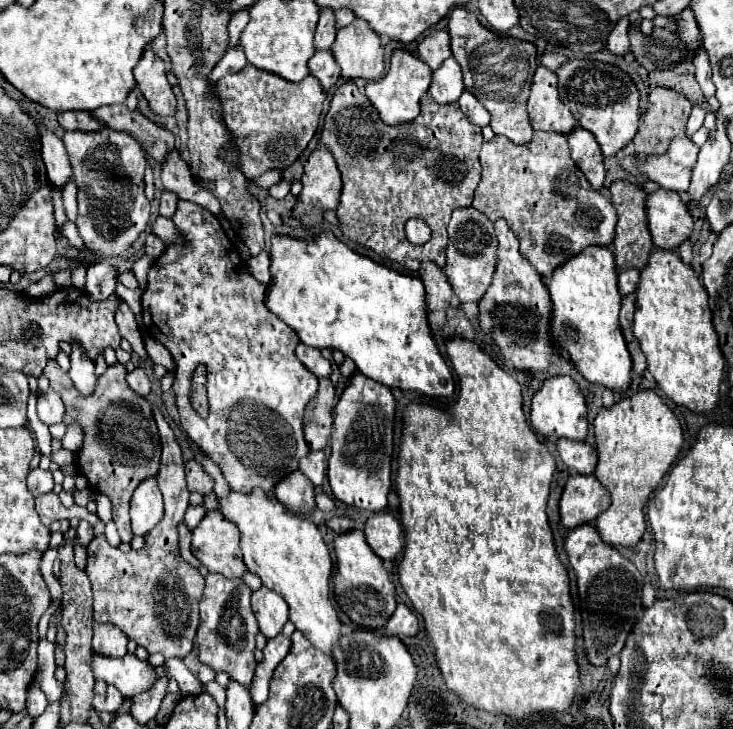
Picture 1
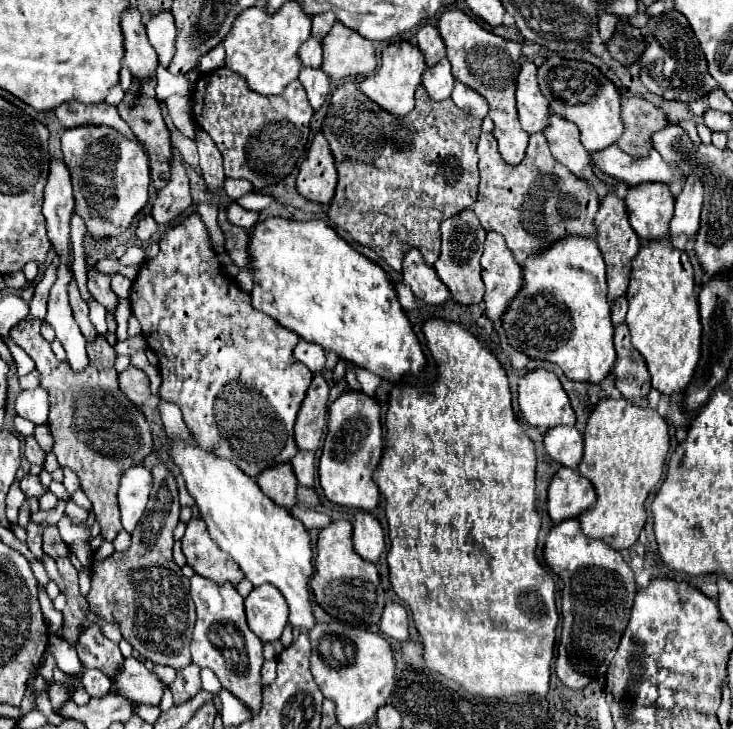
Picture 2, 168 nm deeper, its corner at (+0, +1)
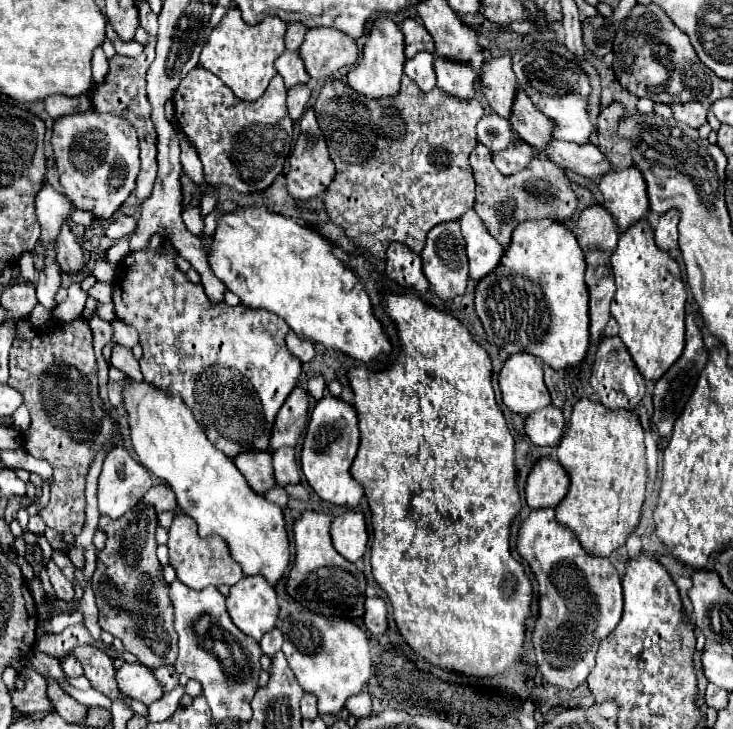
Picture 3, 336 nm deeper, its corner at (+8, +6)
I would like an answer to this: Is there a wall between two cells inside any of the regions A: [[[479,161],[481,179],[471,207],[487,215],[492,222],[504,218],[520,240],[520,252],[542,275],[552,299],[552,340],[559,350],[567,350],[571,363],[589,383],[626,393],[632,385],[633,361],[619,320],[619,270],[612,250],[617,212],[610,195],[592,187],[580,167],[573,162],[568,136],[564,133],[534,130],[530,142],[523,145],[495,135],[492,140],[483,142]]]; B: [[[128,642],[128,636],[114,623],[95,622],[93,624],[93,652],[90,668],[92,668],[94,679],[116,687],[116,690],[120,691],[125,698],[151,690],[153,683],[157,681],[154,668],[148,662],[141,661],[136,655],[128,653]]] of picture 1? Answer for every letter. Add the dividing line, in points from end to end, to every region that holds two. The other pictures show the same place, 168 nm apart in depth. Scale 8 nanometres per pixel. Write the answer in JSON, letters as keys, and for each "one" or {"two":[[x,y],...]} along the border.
{"A":{"two":[[611,247],[609,245],[588,246],[561,264],[548,279],[543,279]]},"B":{"two":[[92,652],[106,654],[109,657],[120,657],[127,652]]}}

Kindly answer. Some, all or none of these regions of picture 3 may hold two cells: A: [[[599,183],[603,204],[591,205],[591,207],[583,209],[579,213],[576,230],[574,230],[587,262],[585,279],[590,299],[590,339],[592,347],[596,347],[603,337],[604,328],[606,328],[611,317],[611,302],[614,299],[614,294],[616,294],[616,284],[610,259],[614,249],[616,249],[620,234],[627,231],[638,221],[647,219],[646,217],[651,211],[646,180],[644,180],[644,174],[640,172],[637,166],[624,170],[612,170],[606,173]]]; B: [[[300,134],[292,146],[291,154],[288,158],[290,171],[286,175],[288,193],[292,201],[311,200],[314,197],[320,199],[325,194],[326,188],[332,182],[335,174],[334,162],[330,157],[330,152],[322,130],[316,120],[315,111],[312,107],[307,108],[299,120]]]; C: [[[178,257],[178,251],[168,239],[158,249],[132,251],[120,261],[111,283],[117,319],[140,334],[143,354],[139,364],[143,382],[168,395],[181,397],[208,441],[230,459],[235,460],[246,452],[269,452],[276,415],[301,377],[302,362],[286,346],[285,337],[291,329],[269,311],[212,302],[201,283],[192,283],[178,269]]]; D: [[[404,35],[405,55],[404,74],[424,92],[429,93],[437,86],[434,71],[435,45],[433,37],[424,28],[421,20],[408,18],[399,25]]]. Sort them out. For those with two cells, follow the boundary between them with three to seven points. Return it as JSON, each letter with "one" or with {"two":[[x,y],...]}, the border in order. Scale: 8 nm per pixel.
{"A":{"two":[[603,203],[613,218],[621,232]]},"B":"one","C":"one","D":{"two":[[434,54],[424,50],[417,52],[407,59]]}}

